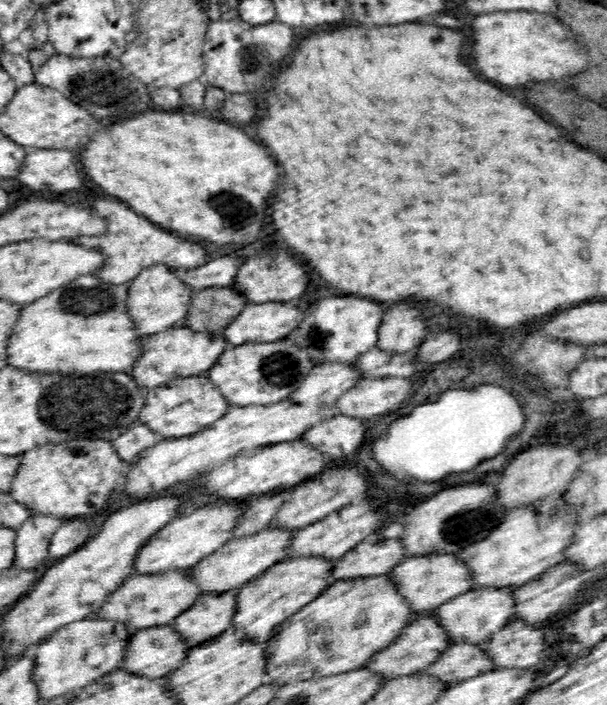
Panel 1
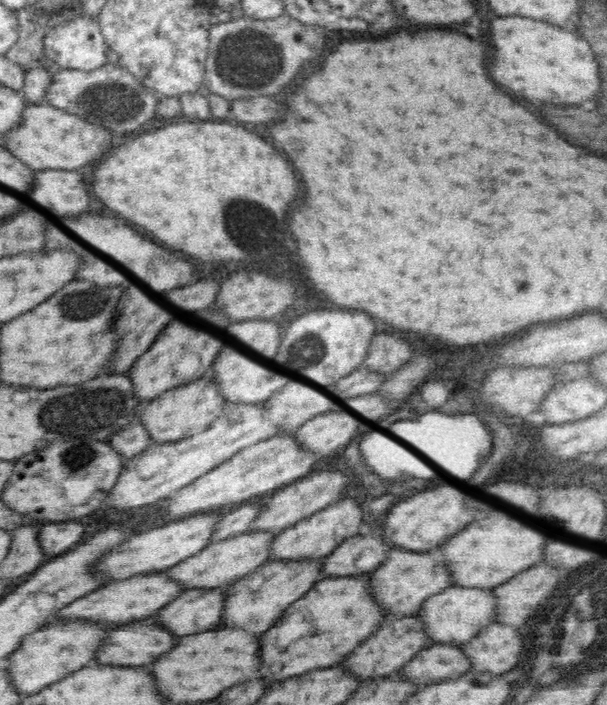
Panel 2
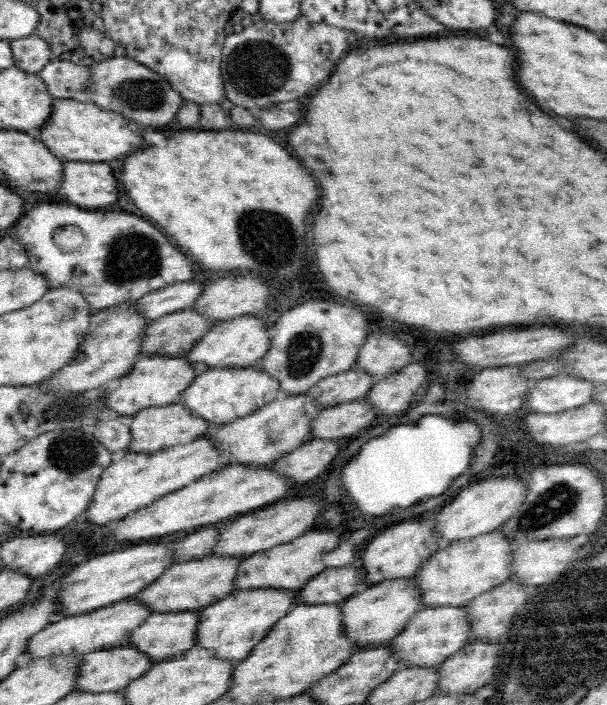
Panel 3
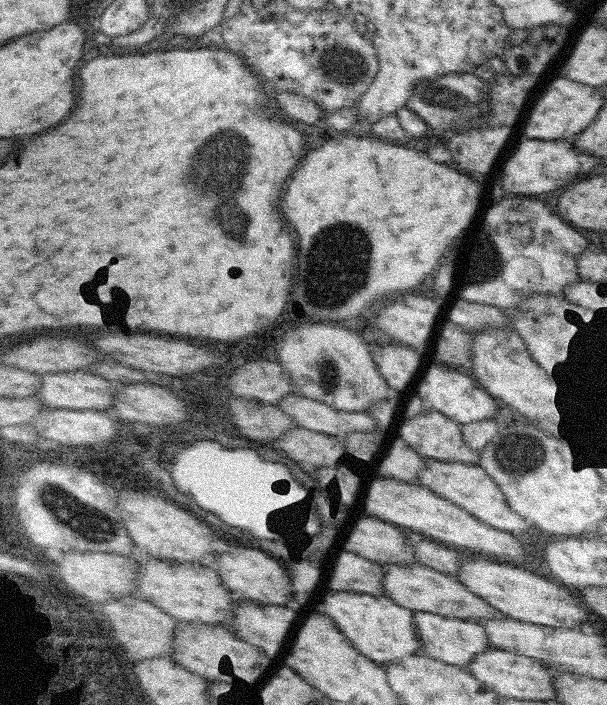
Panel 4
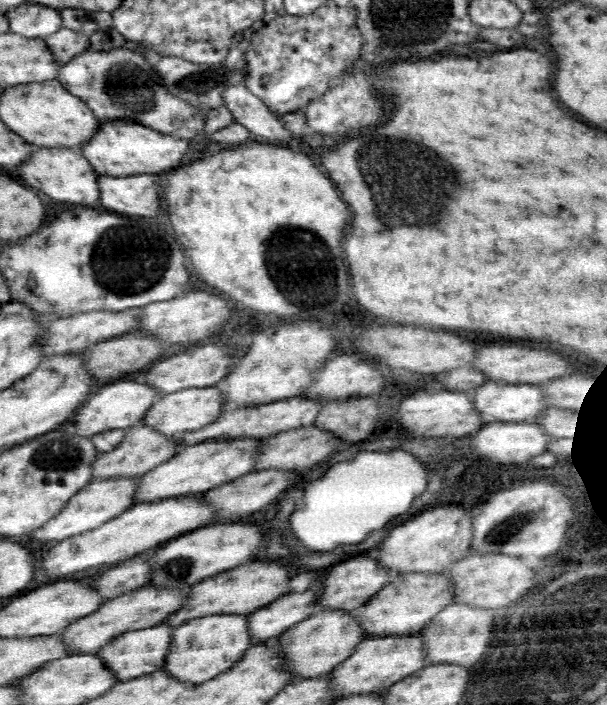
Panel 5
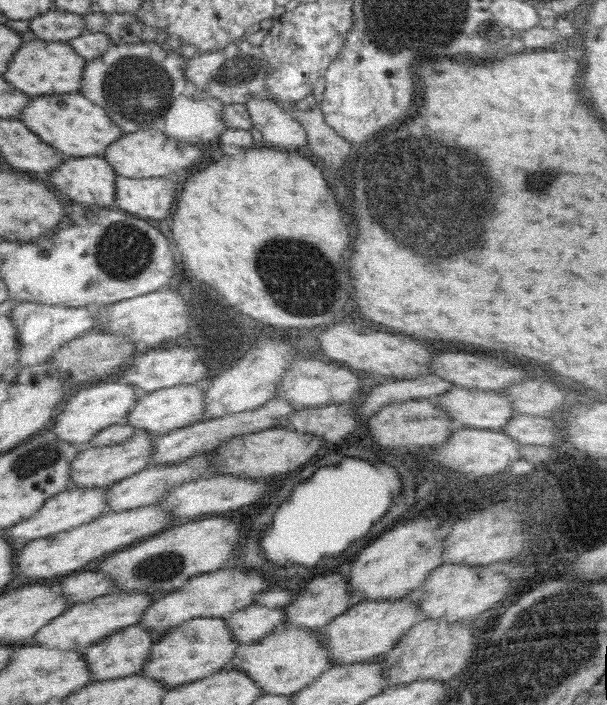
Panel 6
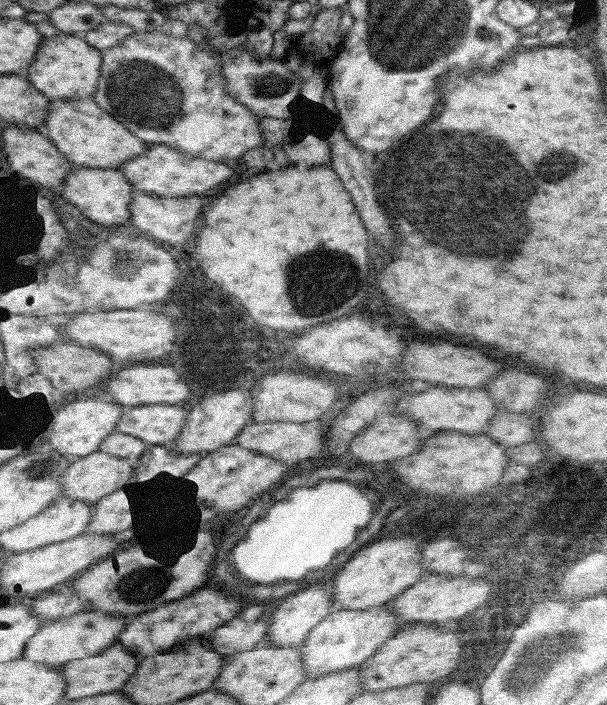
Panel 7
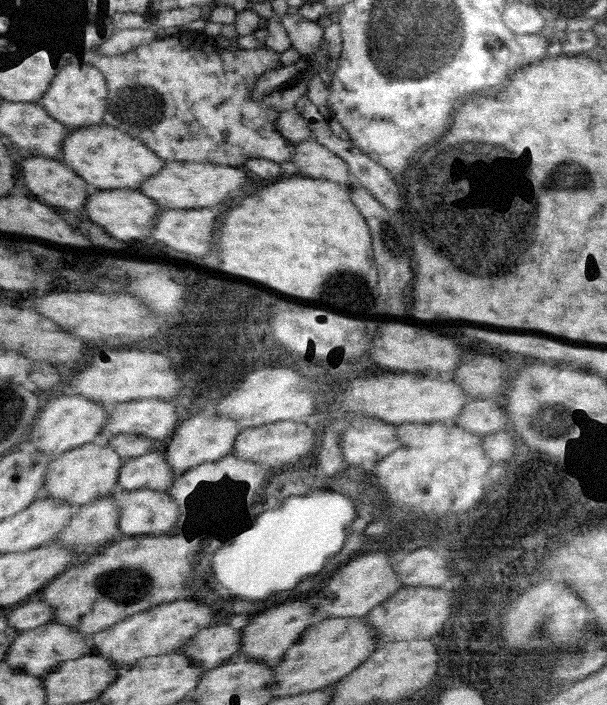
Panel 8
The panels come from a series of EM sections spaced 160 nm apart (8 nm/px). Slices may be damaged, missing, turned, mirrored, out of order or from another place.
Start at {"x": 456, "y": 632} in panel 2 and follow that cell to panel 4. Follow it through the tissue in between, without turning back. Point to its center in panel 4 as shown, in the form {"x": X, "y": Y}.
{"x": 213, "y": 652}

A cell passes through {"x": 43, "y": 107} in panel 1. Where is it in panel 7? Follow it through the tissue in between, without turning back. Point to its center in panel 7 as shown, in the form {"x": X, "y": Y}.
{"x": 167, "y": 173}

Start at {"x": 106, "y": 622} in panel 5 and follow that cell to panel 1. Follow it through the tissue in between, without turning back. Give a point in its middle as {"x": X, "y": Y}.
{"x": 236, "y": 565}

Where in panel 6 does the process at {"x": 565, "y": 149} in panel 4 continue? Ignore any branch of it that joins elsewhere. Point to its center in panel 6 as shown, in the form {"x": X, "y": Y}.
{"x": 91, "y": 181}

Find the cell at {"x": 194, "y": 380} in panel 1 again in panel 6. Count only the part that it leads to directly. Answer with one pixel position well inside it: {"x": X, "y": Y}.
{"x": 95, "y": 468}

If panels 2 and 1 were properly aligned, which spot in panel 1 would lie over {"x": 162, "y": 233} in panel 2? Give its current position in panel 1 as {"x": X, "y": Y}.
{"x": 168, "y": 226}

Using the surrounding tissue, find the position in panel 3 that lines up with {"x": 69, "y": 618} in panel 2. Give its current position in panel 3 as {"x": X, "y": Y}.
{"x": 68, "y": 637}

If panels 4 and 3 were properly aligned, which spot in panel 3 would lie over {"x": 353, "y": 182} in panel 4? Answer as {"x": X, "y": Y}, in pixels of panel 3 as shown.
{"x": 260, "y": 179}

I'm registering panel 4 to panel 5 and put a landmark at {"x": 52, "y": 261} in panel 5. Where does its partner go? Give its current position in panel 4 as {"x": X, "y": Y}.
{"x": 541, "y": 256}

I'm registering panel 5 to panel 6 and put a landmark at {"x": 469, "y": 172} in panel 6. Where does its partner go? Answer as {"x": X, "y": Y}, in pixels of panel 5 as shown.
{"x": 471, "y": 167}

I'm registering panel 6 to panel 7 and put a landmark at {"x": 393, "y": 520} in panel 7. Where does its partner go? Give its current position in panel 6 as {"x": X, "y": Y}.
{"x": 391, "y": 519}

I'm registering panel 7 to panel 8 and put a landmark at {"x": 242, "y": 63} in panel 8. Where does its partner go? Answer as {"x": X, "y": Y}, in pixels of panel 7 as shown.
{"x": 259, "y": 59}

